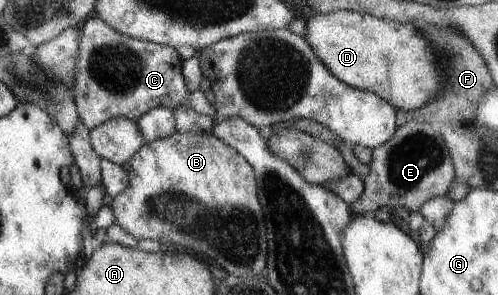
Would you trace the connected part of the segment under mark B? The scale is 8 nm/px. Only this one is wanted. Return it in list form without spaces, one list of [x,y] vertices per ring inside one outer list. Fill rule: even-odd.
[[[209,130],[174,132],[167,138],[144,142],[128,160],[128,165],[128,185],[113,197],[111,204],[115,223],[119,223],[138,241],[151,239],[173,243],[174,246],[182,245],[186,249],[208,255],[232,275],[256,277],[258,273],[262,273],[268,255],[267,227],[258,197],[255,171],[239,151],[220,141]]]

